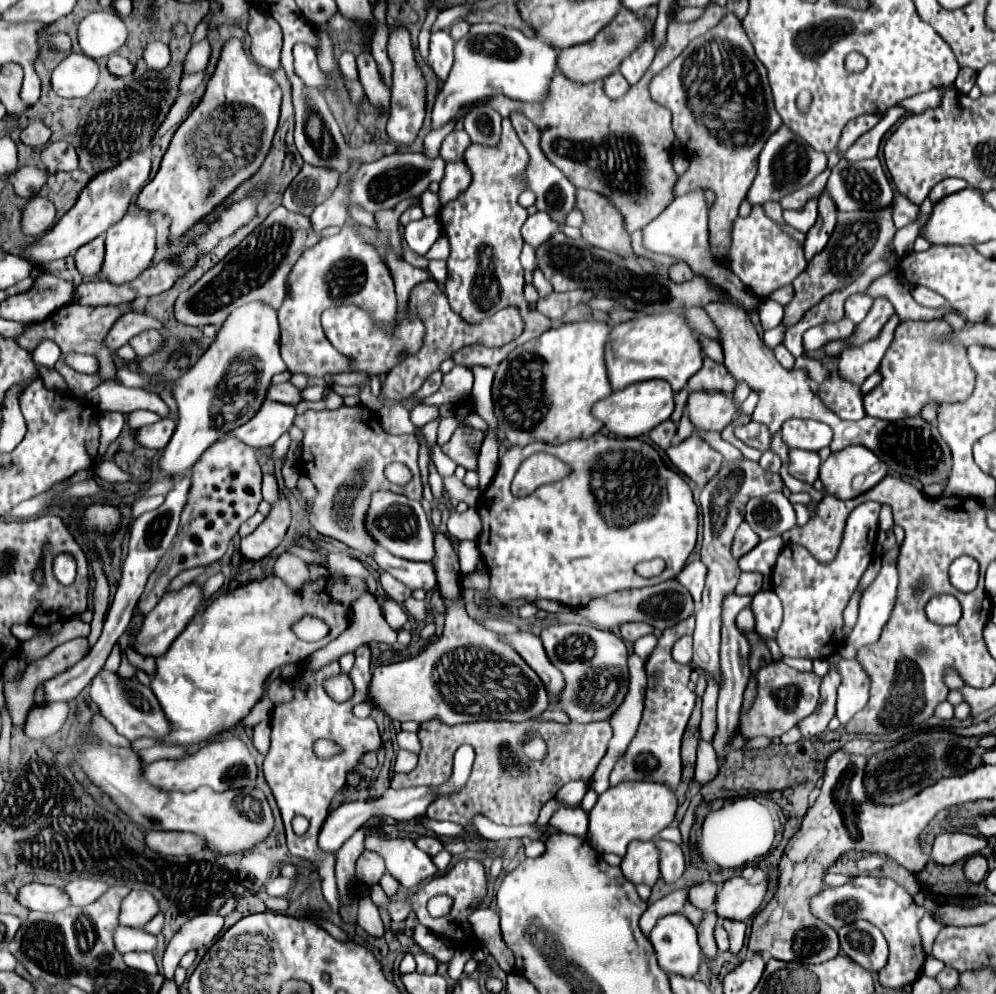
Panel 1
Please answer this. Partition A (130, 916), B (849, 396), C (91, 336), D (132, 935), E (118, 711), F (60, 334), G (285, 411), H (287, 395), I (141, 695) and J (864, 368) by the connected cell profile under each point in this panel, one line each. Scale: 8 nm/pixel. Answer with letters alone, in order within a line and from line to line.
A
B
C F
D
E I
G
H
J

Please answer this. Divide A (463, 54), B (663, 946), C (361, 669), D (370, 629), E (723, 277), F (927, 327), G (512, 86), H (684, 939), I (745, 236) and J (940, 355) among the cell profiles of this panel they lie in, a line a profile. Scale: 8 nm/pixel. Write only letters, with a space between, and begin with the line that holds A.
A G
B H
C
D
E
F J
I

